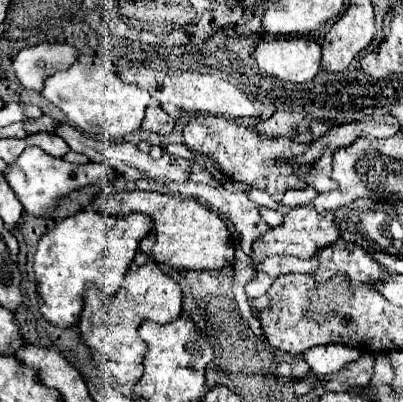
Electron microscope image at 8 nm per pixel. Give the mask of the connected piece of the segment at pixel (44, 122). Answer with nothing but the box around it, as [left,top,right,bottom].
[26,115,57,134]

